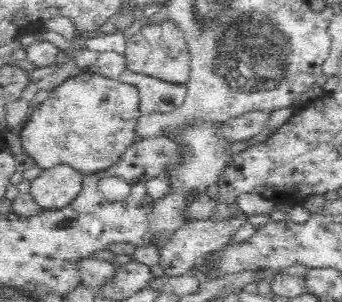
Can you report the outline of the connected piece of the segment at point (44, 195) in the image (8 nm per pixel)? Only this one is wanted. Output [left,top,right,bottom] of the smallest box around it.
[30,164,86,209]

